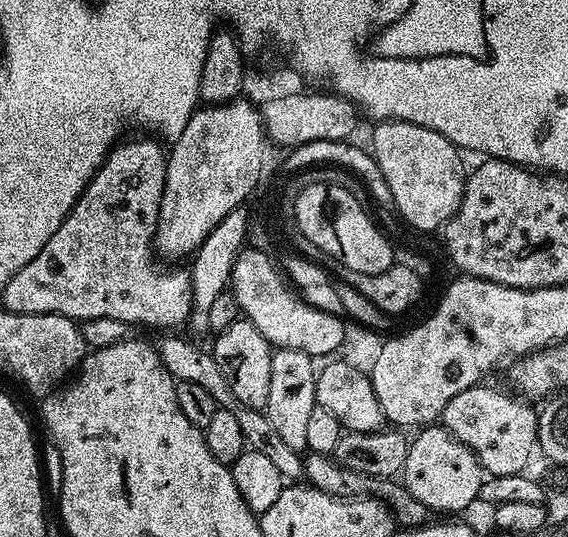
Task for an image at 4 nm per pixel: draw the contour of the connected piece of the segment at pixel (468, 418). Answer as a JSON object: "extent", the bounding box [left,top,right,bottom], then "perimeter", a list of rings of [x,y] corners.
{"extent":[440,385,538,476],"perimeter":[[[479,385],[456,393],[440,416],[441,426],[454,439],[459,439],[478,458],[487,476],[520,475],[527,470],[538,447],[538,411],[525,398],[513,399],[498,387]]]}

